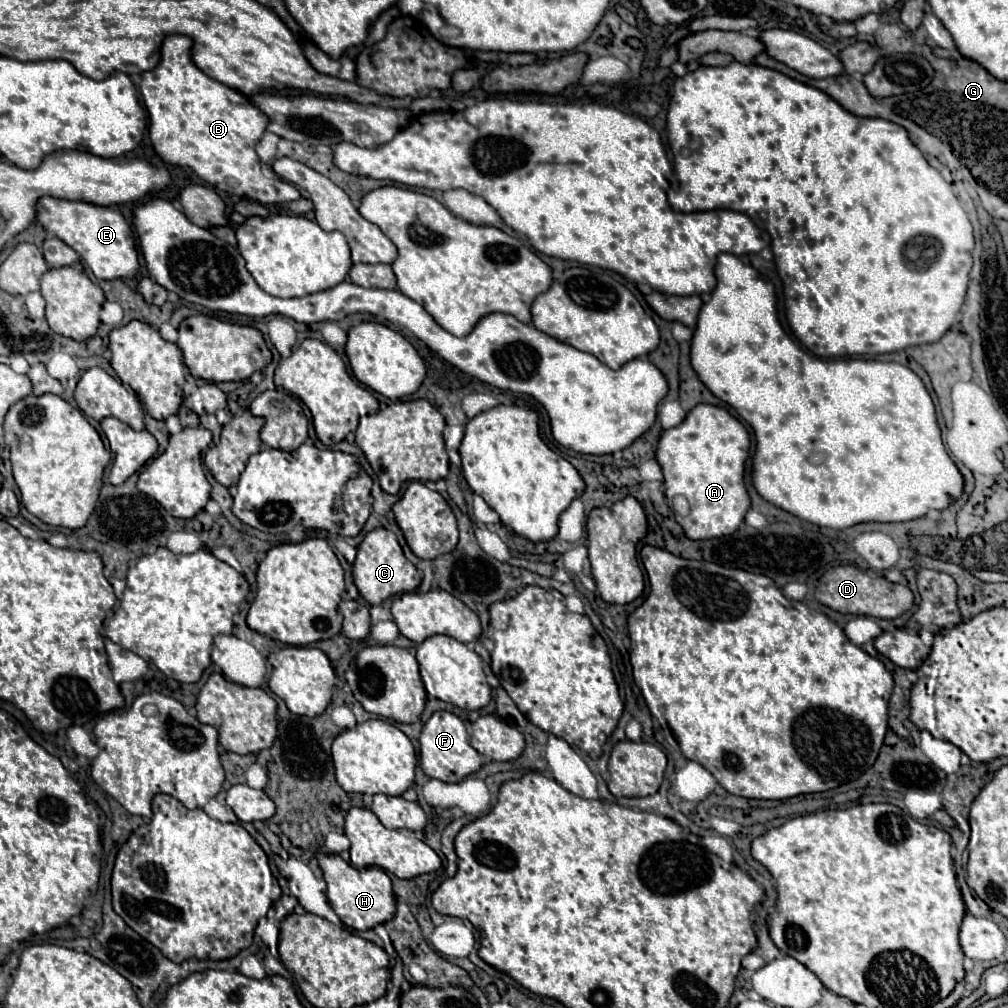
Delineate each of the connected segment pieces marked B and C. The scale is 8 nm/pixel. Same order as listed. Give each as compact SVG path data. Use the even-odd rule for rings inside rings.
M168 35L164 39L162 61L156 69L142 73L140 93L150 117L152 145L166 163L188 167L216 189L246 195L264 205L300 199L292 183L268 179L262 173L256 145L270 123L268 115L254 107L246 95L202 73L192 61L190 37Z
M374 529L366 533L364 541L358 545L358 555L352 569L354 569L354 585L370 605L382 603L384 599L398 593L416 591L416 587L422 581L420 571L404 557L402 547L396 541L396 535L386 529Z

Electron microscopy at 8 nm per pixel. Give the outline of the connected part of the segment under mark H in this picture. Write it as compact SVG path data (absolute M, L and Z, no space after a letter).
M318 853L316 859L324 873L328 903L332 905L334 913L342 919L346 927L356 929L356 931L366 931L394 917L396 897L392 893L390 877L382 869L368 867L368 869L358 871L356 867L346 863L340 855L328 855L328 853Z

